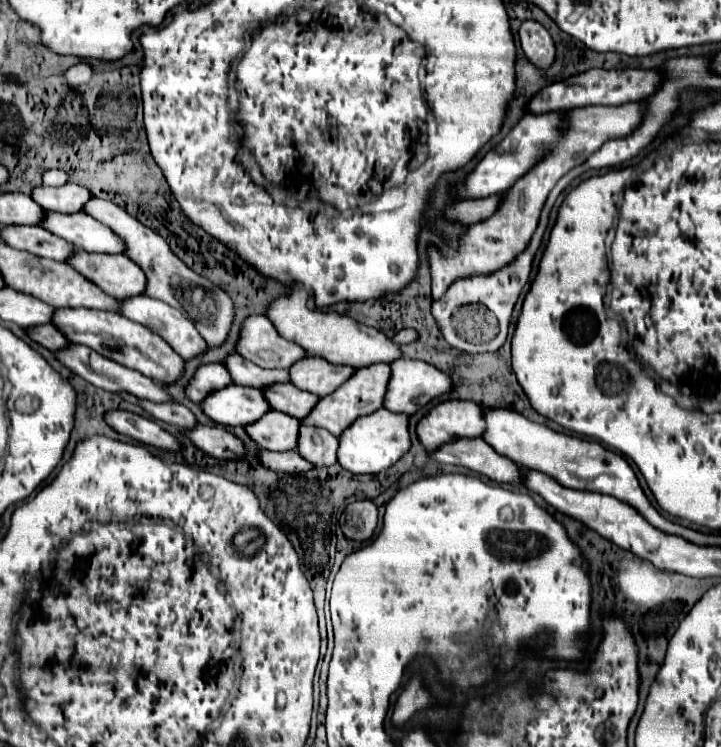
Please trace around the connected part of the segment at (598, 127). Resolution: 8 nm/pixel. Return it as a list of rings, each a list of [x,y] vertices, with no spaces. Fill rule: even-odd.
[[[624,103],[618,107],[606,107],[606,105],[590,105],[590,107],[580,107],[580,109],[570,109],[568,111],[568,129],[564,129],[560,143],[556,145],[554,153],[550,153],[542,163],[532,167],[522,179],[516,181],[512,189],[508,189],[508,197],[502,201],[500,209],[482,223],[474,223],[468,227],[466,235],[460,241],[458,251],[446,251],[438,253],[434,247],[428,251],[430,253],[430,273],[432,273],[432,297],[438,301],[456,277],[472,277],[480,273],[494,273],[496,269],[502,269],[504,265],[510,265],[526,247],[528,241],[532,239],[532,233],[536,231],[540,211],[544,207],[544,201],[556,181],[564,177],[570,169],[576,165],[584,163],[604,141],[610,139],[620,139],[628,137],[634,133],[636,127],[640,127],[640,121],[644,121],[644,111],[646,103]]]

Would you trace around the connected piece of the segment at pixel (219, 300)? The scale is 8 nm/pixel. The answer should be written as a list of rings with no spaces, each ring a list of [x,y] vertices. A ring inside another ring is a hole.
[[[92,197],[86,203],[84,211],[88,215],[92,215],[94,219],[98,219],[100,223],[108,225],[114,233],[118,233],[124,239],[124,243],[128,247],[126,255],[136,265],[140,265],[140,269],[148,277],[148,285],[146,285],[146,295],[148,297],[164,301],[164,303],[184,311],[186,317],[190,317],[194,321],[196,329],[200,331],[200,335],[206,339],[206,343],[210,347],[220,347],[226,341],[226,337],[230,333],[230,327],[232,327],[232,321],[234,321],[234,303],[232,303],[230,295],[222,287],[218,287],[212,281],[208,281],[206,277],[194,273],[186,263],[182,263],[170,251],[168,243],[156,231],[142,225],[136,217],[132,217],[126,209],[114,205],[112,201]]]

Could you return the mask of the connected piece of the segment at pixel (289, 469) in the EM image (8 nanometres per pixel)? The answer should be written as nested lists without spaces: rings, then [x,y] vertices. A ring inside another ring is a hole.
[[[262,451],[260,461],[264,467],[274,469],[274,471],[284,471],[284,473],[304,473],[310,471],[314,465],[310,461],[304,461],[298,451]]]

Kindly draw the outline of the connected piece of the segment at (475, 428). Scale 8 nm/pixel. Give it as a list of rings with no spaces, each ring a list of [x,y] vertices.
[[[444,401],[430,409],[418,423],[416,433],[428,451],[436,451],[446,443],[462,437],[476,439],[484,435],[482,407],[472,401]]]

